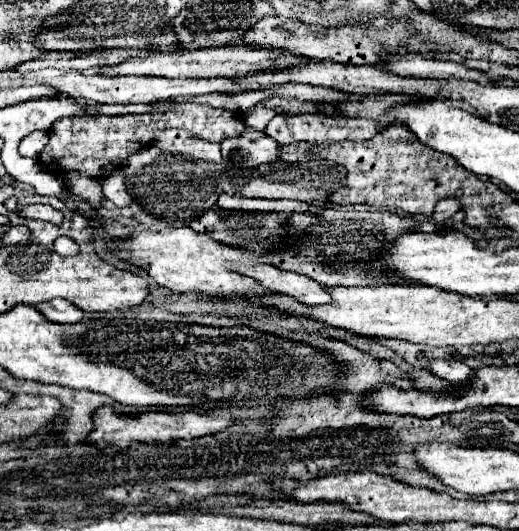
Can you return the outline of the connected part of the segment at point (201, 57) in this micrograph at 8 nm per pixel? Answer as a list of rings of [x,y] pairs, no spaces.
[[[244,44],[208,46],[182,54],[158,54],[148,58],[130,58],[118,66],[102,66],[98,76],[120,76],[120,74],[148,74],[166,78],[210,78],[210,76],[250,76],[250,72],[266,72],[266,68],[294,68],[294,64],[310,64],[312,60],[296,60],[284,52],[262,52],[262,48],[246,48]]]

